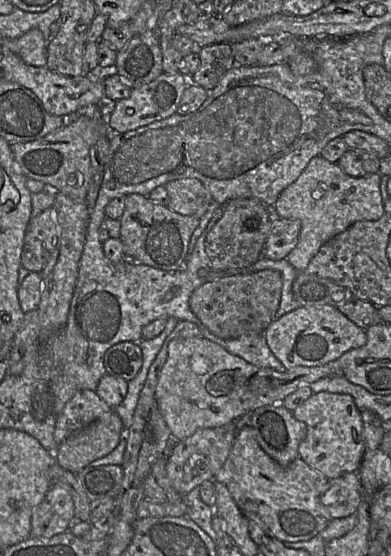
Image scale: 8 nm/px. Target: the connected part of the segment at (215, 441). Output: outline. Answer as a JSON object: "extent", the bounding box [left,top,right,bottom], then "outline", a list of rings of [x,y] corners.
{"extent":[166,421,237,495],"outline":[[[233,421],[217,428],[199,430],[185,440],[172,440],[166,466],[172,487],[179,494],[186,495],[204,481],[214,479],[231,451],[236,433],[237,422]]]}

